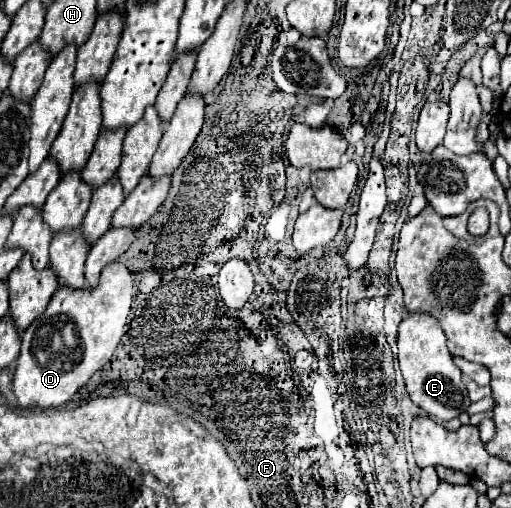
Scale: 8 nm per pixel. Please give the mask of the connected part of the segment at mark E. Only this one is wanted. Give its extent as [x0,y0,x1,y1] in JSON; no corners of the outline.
[398,311,468,421]

